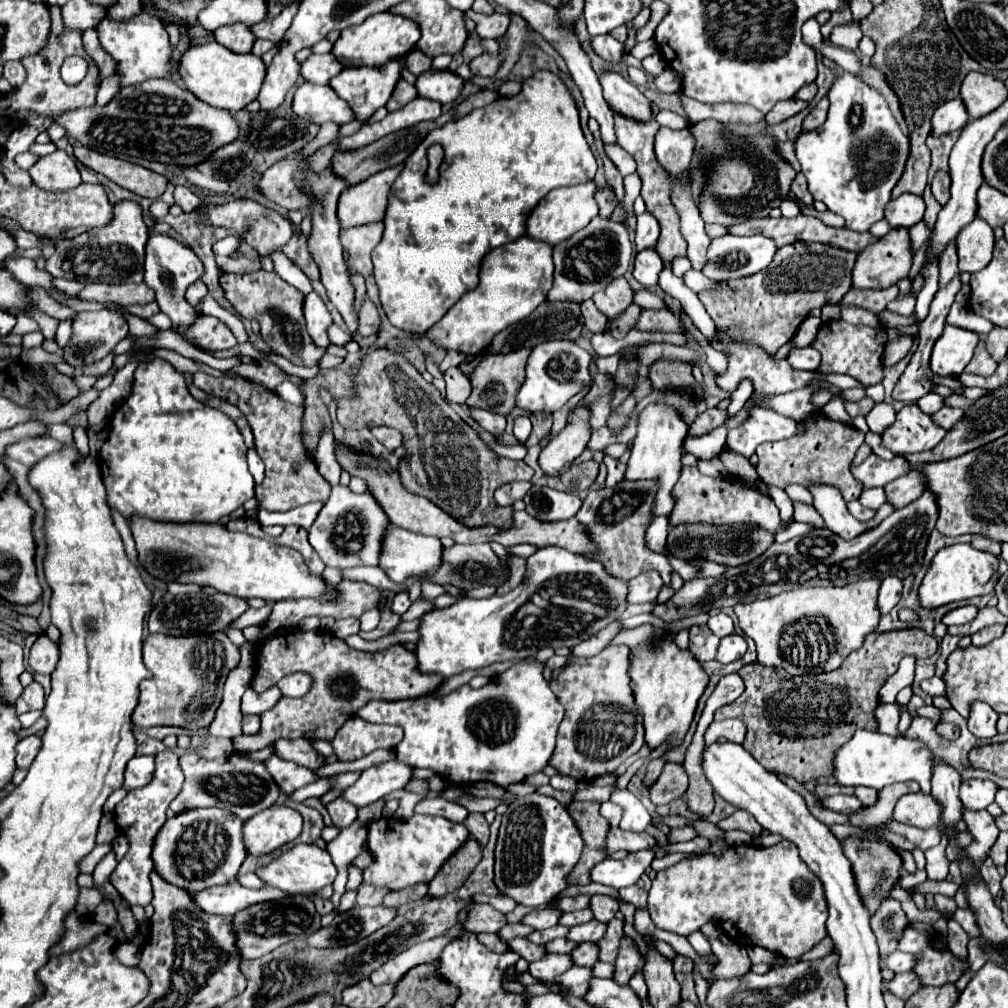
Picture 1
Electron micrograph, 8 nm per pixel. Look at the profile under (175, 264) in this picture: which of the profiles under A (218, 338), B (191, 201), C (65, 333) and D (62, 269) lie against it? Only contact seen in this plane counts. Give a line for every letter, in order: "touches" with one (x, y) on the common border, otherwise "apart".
A: touches (189, 324)
B: apart
C: apart
D: touches (144, 259)

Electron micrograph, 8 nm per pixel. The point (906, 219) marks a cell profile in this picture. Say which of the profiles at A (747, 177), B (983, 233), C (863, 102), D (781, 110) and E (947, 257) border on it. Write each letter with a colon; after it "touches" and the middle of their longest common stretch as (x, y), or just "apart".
A: apart
B: apart
C: touches (885, 208)
D: apart
E: apart

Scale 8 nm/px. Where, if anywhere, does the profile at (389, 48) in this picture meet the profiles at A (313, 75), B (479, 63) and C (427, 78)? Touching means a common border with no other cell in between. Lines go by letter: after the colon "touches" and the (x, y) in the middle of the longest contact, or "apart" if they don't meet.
A: touches (337, 59)
B: apart
C: apart

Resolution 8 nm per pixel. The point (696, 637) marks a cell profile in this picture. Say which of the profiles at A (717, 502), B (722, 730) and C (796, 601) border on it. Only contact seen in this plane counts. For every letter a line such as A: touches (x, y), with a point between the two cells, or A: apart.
A: apart
B: apart
C: apart

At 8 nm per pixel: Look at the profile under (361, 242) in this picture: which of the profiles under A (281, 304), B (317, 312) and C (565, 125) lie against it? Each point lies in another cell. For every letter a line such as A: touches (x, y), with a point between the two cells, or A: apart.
A: apart
B: apart
C: touches (376, 245)

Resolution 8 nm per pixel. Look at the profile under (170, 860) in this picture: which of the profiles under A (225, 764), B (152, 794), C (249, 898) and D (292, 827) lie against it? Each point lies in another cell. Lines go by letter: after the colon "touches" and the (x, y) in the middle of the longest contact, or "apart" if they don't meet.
A: touches (214, 807)
B: touches (154, 843)
C: touches (214, 885)
D: touches (243, 838)

